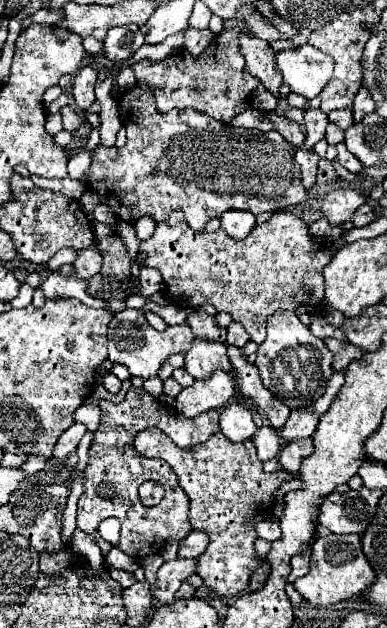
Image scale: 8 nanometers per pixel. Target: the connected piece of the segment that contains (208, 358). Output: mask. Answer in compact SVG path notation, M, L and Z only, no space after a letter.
M195 339L193 347L185 355L185 369L195 379L209 379L215 371L231 373L231 363L227 357L227 349L223 343Z

